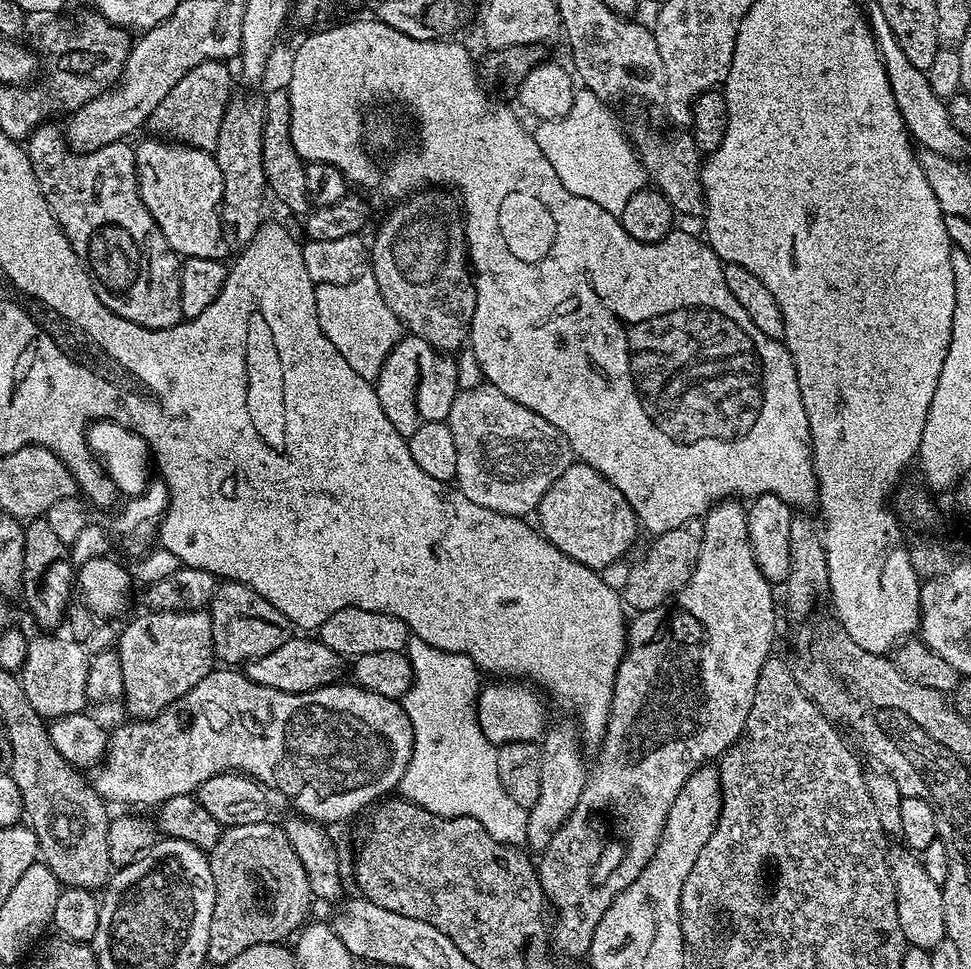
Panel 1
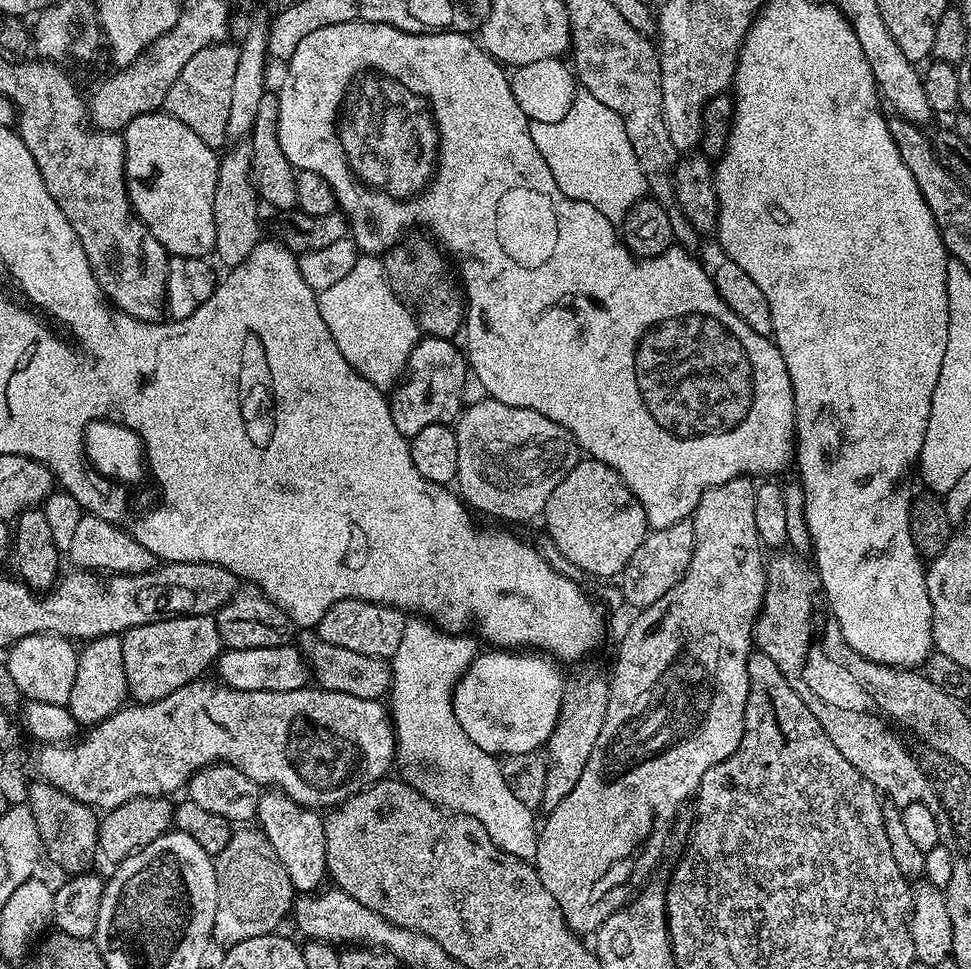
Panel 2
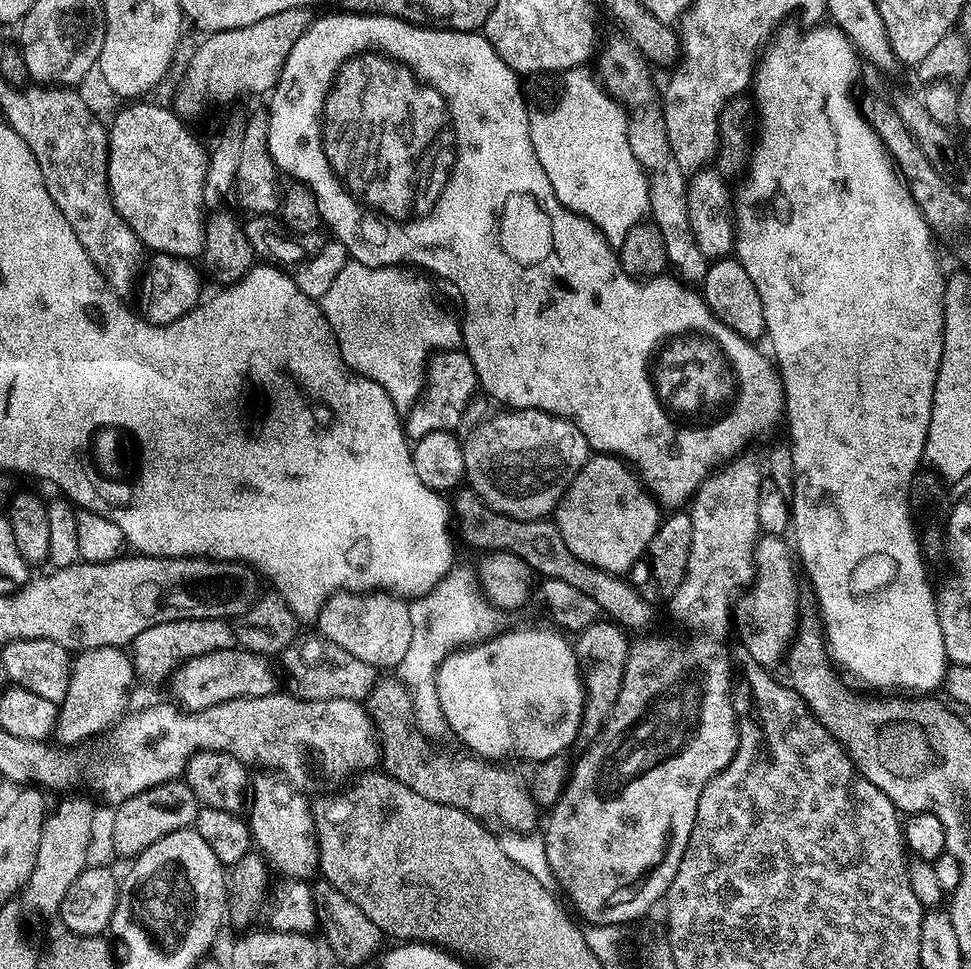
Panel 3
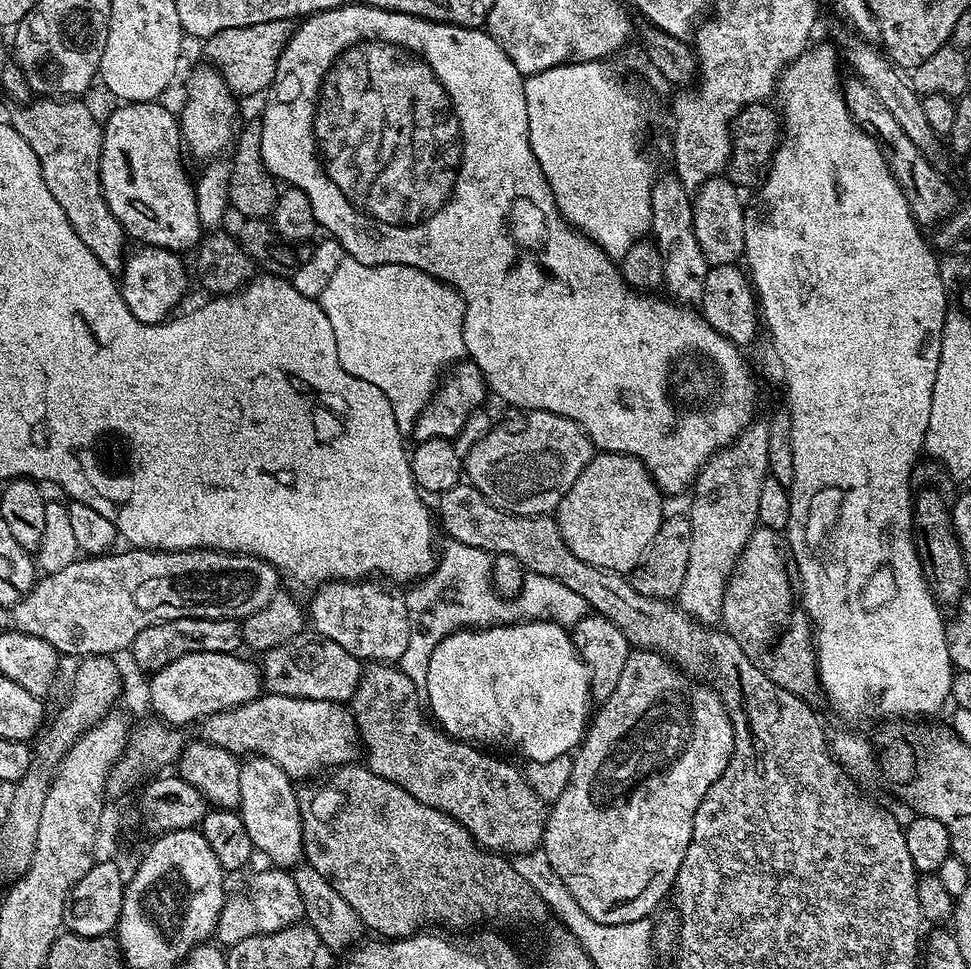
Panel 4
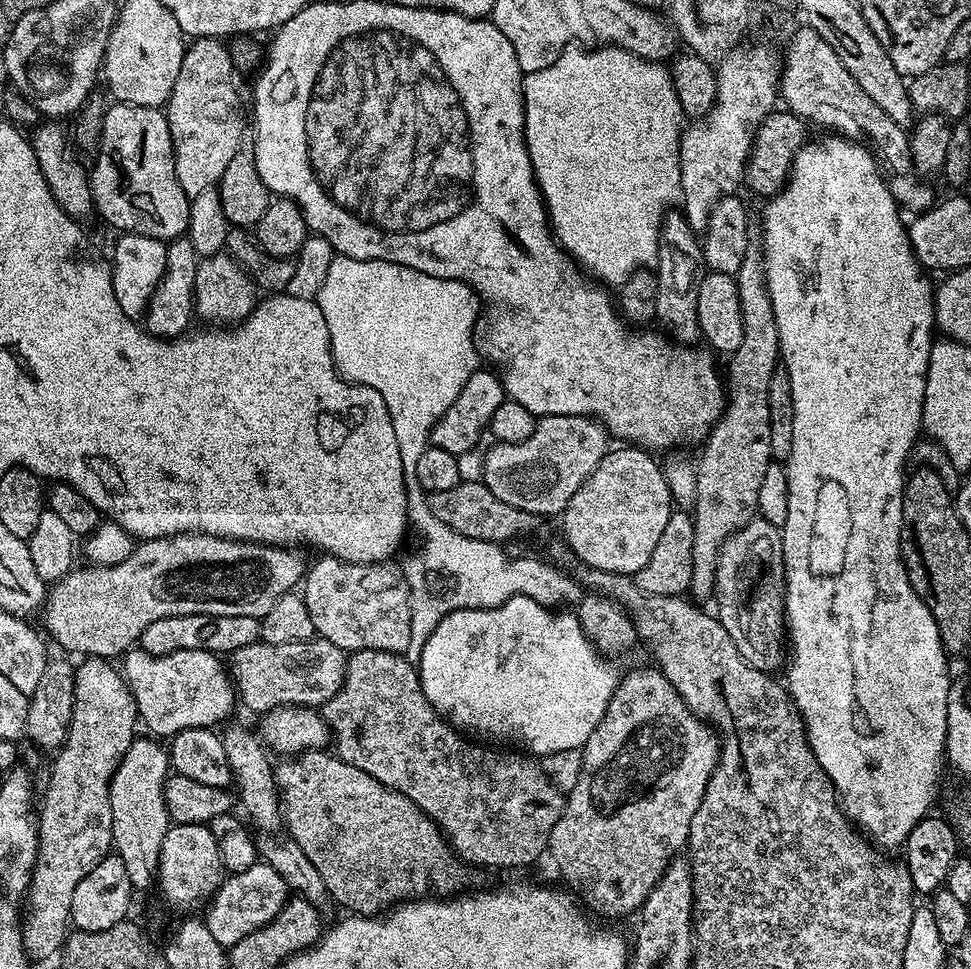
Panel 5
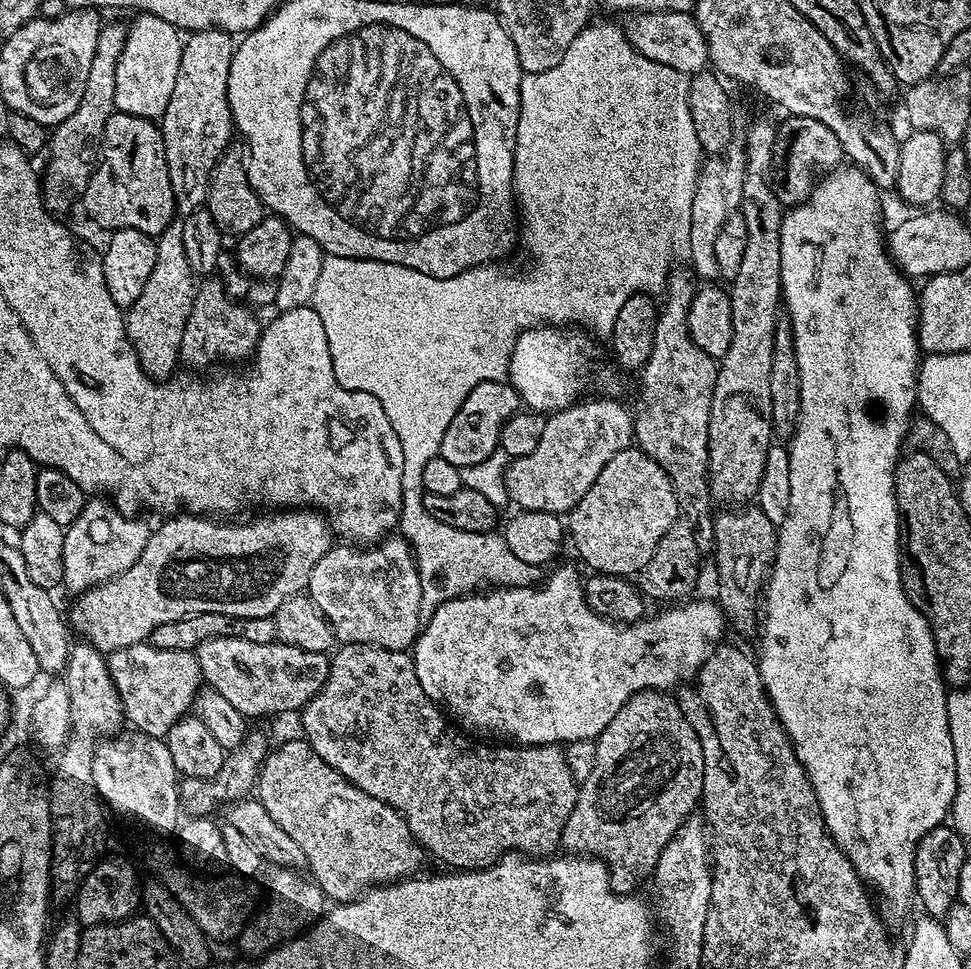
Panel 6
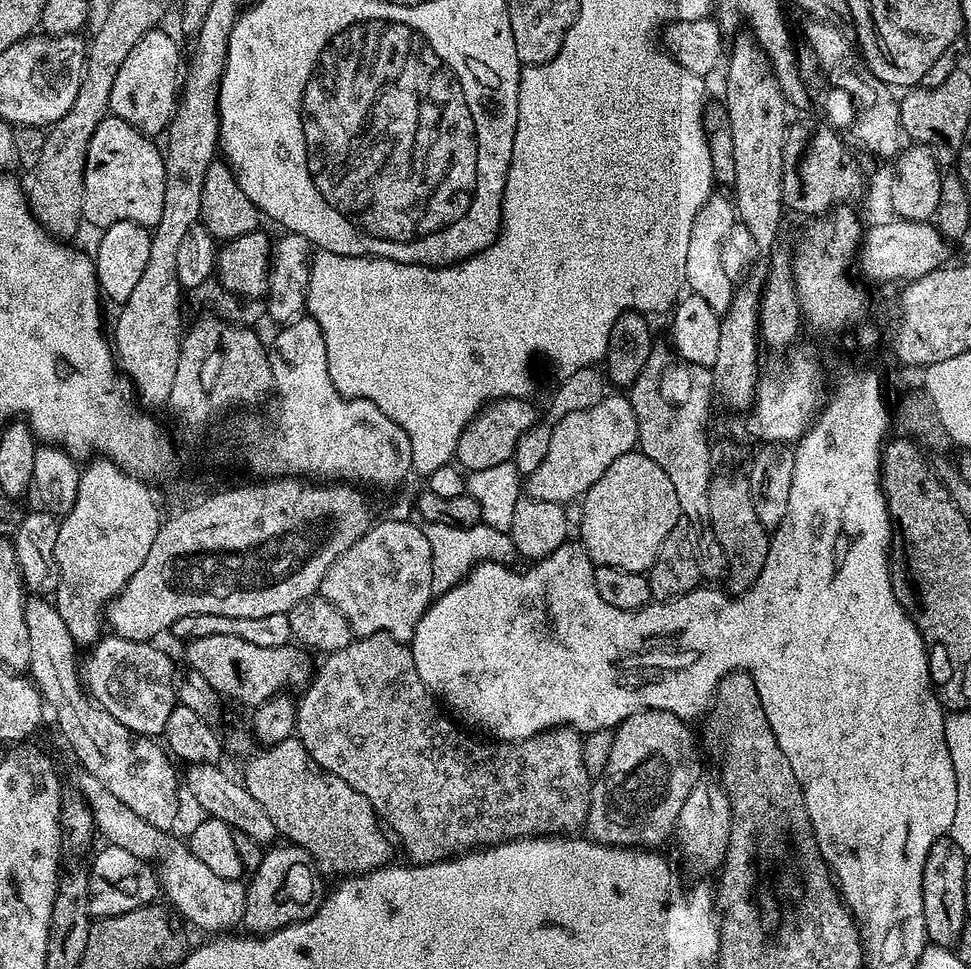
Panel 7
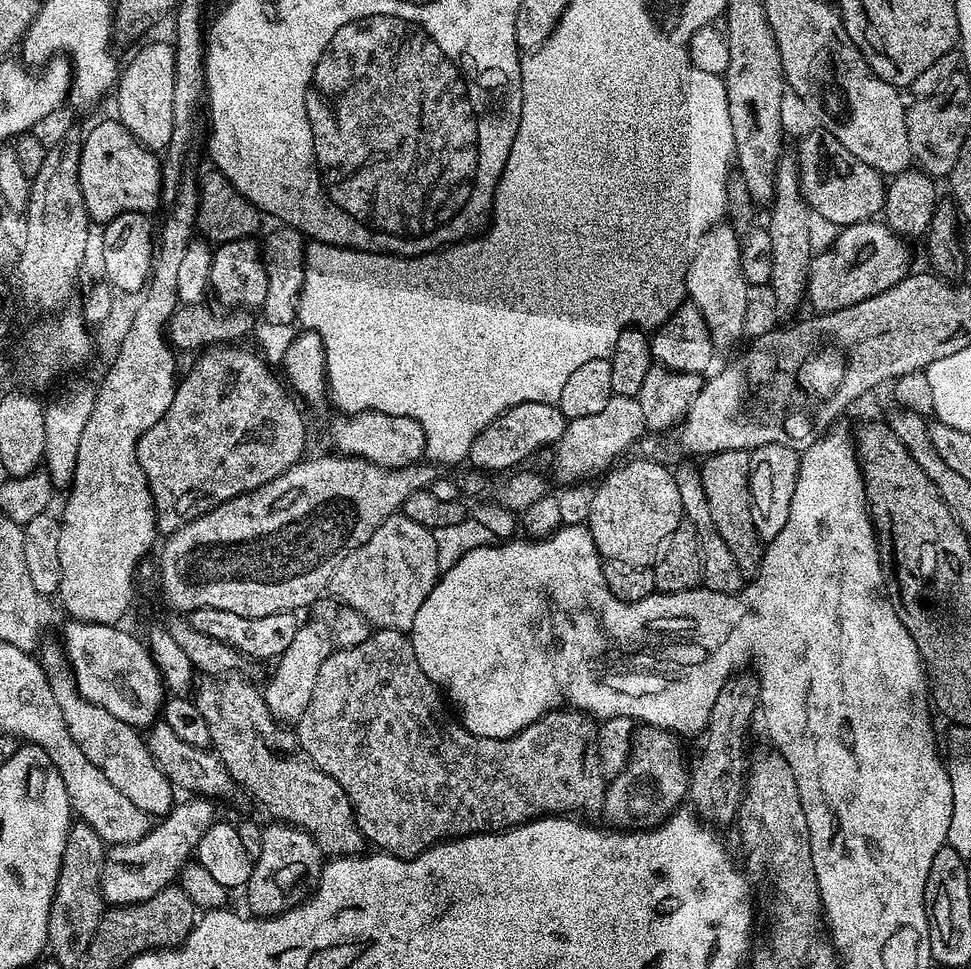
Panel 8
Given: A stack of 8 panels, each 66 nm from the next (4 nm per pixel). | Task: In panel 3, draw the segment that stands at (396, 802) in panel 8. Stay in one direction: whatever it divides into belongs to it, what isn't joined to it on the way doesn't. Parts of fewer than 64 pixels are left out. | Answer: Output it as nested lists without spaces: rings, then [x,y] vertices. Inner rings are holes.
[[[398,678],[377,679],[374,690],[368,695],[366,707],[376,726],[380,741],[383,771],[398,782],[410,786],[414,794],[430,798],[430,802],[442,802],[471,816],[494,816],[514,830],[528,832],[537,827],[538,806],[532,801],[519,775],[511,776],[499,763],[489,762],[475,754],[443,756],[431,748],[429,737],[414,727],[412,699]]]

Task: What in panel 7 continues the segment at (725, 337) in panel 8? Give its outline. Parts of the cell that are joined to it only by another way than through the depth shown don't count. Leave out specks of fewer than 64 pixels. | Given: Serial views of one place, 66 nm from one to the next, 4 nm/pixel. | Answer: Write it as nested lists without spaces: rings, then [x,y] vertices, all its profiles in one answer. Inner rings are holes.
[[[714,194],[704,203],[702,210],[698,210],[694,218],[694,226],[690,228],[690,242],[686,250],[686,284],[717,314],[727,312],[732,301],[734,281],[726,274],[726,269],[722,266],[722,242],[726,242],[730,230],[737,223],[735,203],[729,197],[727,200],[720,194]]]

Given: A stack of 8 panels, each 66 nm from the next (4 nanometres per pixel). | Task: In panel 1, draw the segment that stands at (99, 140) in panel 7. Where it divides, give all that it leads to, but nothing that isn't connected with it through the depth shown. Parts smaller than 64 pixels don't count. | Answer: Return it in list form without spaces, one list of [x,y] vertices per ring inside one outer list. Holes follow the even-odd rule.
[[[151,139],[135,145],[136,185],[140,188],[140,197],[146,210],[150,210],[154,222],[158,222],[158,230],[162,230],[164,241],[181,258],[193,256],[194,258],[223,261],[224,255],[230,252],[230,248],[224,242],[224,226],[220,218],[220,204],[224,200],[224,187],[222,186],[222,170],[218,170],[215,155],[203,152],[201,148],[177,146],[172,142]]]

